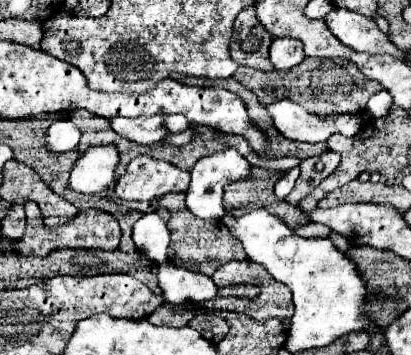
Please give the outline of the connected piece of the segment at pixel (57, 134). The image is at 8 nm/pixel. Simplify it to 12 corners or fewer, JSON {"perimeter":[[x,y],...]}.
{"perimeter":[[69,118],[47,130],[51,152],[77,148],[81,132]]}

